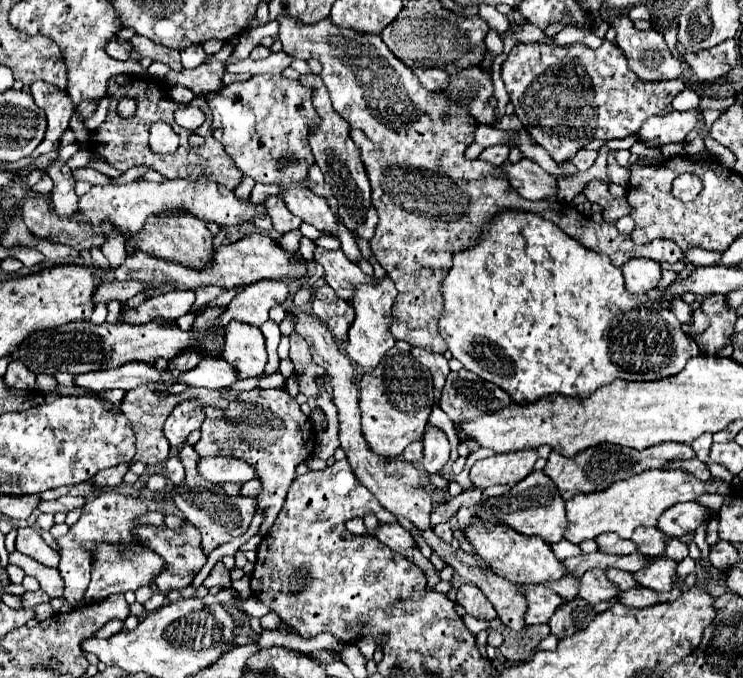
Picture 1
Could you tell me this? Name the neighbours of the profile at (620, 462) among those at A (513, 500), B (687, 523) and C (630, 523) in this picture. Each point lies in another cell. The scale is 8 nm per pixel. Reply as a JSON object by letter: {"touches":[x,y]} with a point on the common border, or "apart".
{"A":{"touches":[554,483]},"B":"apart","C":{"touches":[613,483]}}

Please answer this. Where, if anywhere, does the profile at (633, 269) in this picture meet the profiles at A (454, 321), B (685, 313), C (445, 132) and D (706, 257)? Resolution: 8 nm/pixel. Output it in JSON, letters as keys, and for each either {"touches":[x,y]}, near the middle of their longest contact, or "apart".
{"A":{"touches":[626,286]},"B":"apart","C":{"touches":[639,257]},"D":"apart"}

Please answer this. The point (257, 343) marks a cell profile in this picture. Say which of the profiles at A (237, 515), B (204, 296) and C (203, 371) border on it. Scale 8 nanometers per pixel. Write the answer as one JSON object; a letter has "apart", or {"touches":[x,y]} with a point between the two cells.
{"A":"apart","B":"apart","C":{"touches":[231,366]}}

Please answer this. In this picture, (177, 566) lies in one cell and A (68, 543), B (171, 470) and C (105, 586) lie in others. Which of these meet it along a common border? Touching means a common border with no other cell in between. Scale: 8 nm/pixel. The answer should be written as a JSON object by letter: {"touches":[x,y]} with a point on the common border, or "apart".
{"A":{"touches":[135,535]},"B":"apart","C":{"touches":[160,557]}}

